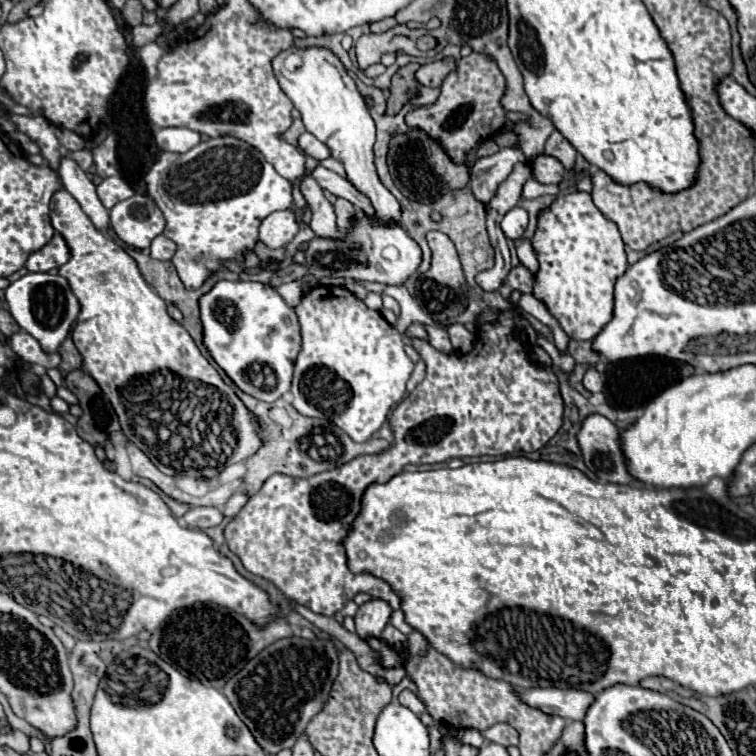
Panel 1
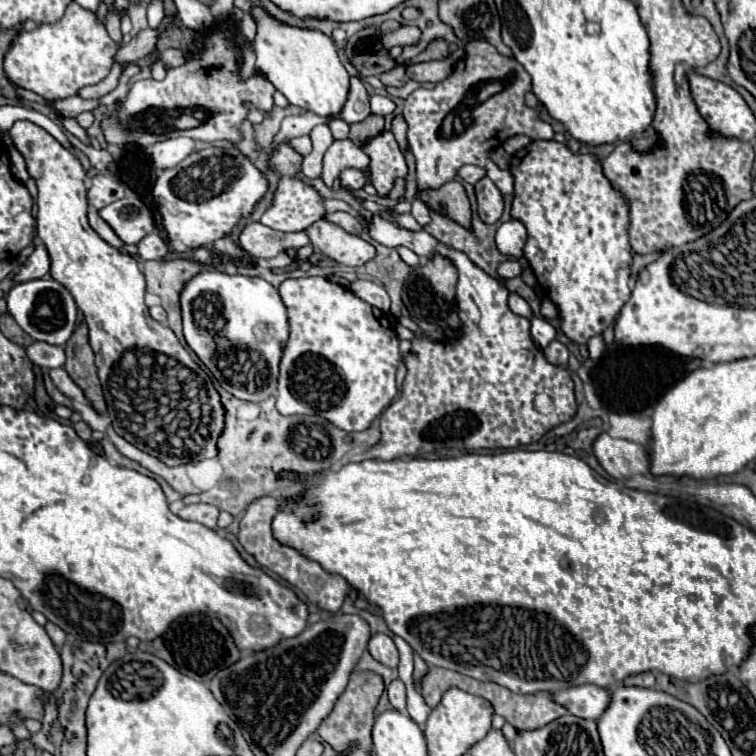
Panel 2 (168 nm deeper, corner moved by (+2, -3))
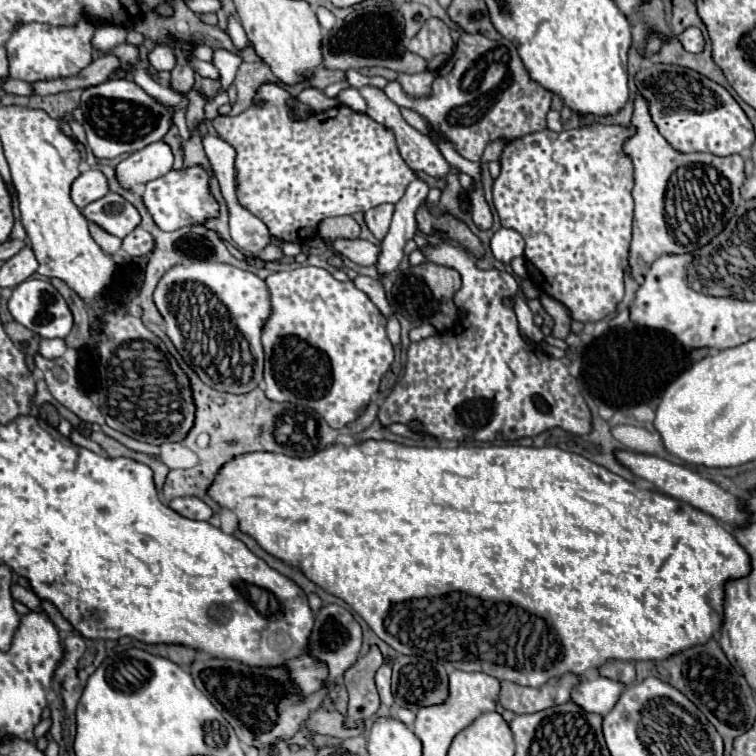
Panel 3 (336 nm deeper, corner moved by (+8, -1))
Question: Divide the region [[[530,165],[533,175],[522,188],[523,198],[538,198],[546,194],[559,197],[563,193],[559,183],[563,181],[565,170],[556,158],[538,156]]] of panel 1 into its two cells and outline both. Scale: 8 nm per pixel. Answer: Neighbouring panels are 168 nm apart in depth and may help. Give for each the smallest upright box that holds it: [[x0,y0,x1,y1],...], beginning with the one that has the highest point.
[[530,155,565,185],[522,176,563,199]]

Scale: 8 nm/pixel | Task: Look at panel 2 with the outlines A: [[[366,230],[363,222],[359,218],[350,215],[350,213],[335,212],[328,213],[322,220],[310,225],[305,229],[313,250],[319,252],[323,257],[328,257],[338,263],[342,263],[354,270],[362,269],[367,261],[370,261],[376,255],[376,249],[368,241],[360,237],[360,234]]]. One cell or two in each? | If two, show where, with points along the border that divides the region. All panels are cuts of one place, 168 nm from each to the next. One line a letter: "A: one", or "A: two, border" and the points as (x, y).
A: two, border (323, 219), (337, 224), (351, 234), (359, 236)

